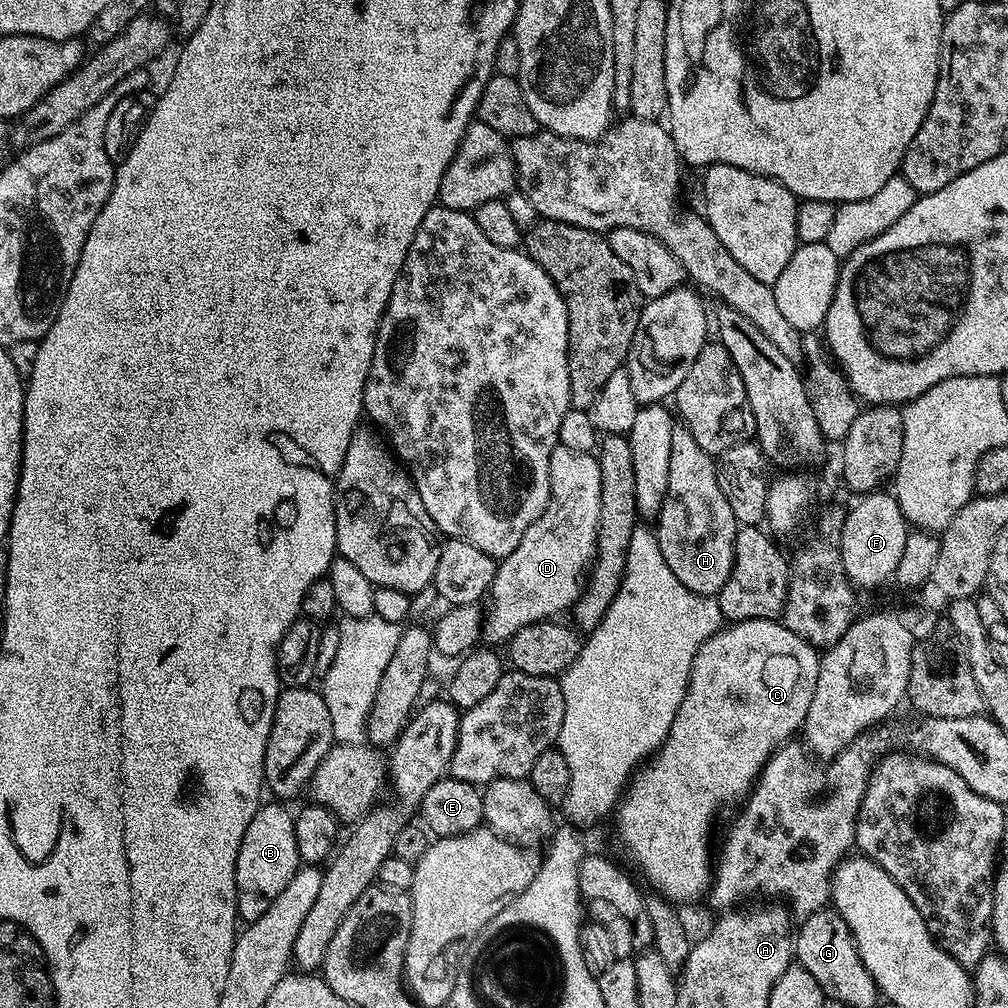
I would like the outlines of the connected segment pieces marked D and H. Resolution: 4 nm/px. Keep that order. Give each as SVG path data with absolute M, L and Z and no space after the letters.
M557 443L550 454L550 498L546 502L546 510L528 527L526 534L522 534L522 542L514 546L510 555L497 563L496 576L492 579L490 595L486 600L486 615L483 617L482 636L489 645L503 645L515 632L522 630L522 626L559 617L559 612L567 608L569 611L575 605L586 583L586 573L596 556L598 514L601 510L602 470L599 459L592 452L578 453Z
M673 427L670 434L670 482L666 482L666 496L659 516L655 517L654 531L658 538L658 550L662 550L662 558L666 558L666 566L670 566L674 578L678 578L686 590L694 590L694 594L699 596L716 596L720 593L734 566L737 527L734 510L730 510L730 502L726 502L726 494L722 494L718 486L714 457L702 450L698 442L694 442L694 434L690 434L688 428Z

